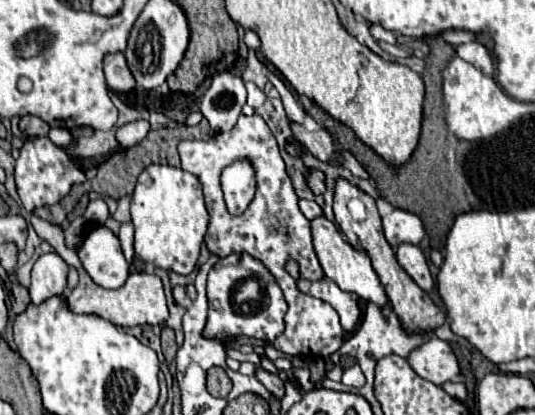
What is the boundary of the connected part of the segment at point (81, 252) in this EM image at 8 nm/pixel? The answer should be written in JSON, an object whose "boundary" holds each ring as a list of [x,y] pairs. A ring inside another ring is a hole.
{"boundary":[[[104,226],[86,234],[78,248],[78,256],[90,278],[102,288],[120,288],[130,274],[120,240]]]}

